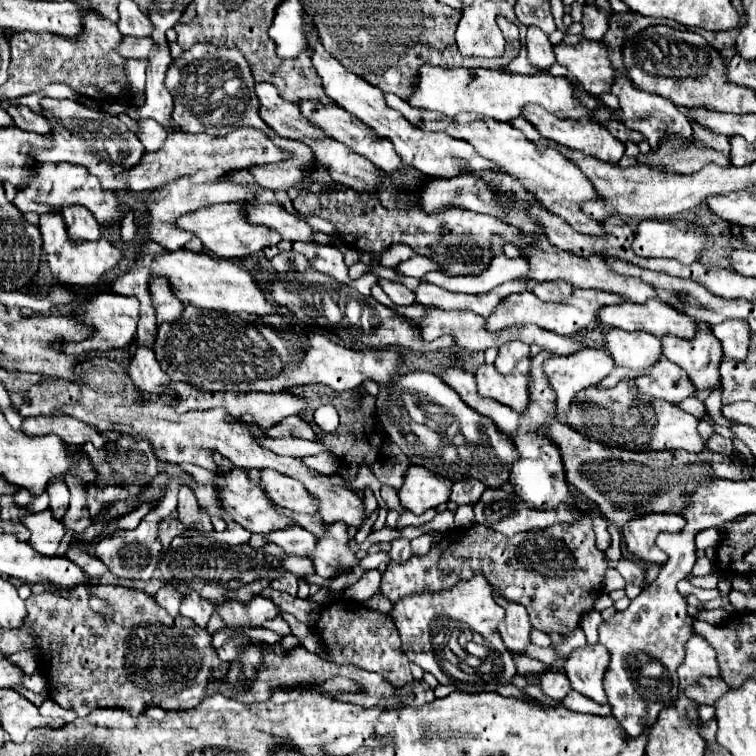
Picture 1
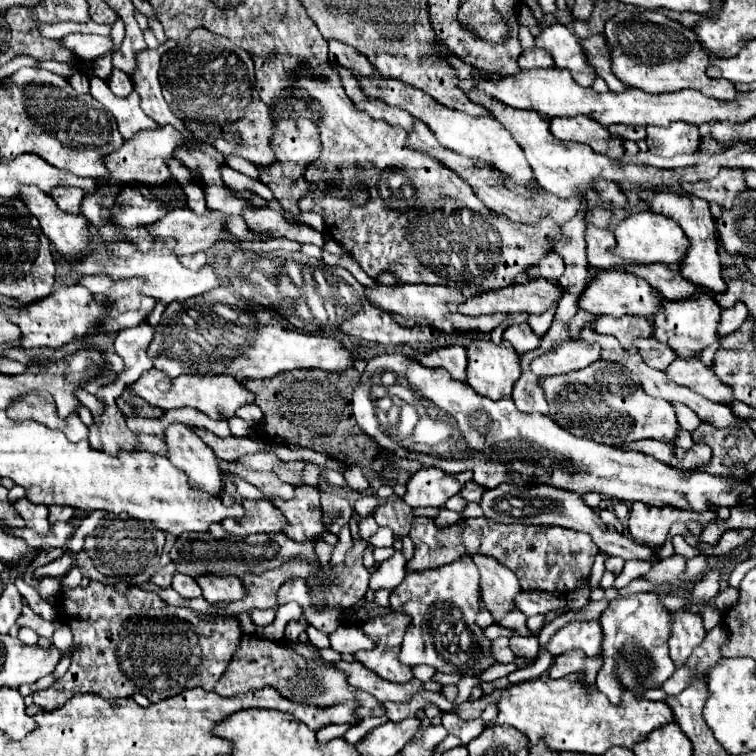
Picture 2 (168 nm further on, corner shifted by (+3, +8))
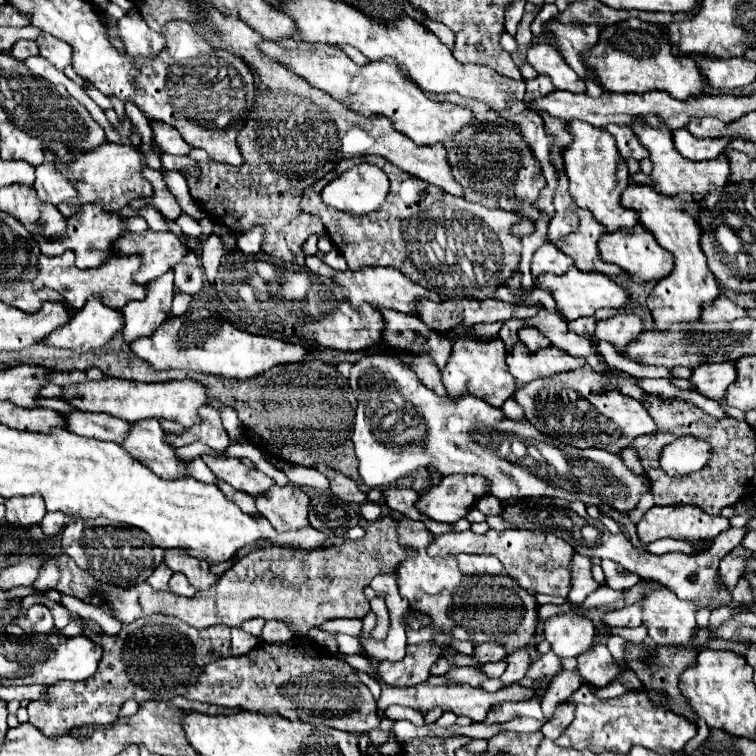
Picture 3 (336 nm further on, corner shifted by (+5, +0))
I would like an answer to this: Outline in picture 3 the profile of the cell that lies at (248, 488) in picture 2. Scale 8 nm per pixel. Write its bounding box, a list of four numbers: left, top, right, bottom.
[188,458,218,485]

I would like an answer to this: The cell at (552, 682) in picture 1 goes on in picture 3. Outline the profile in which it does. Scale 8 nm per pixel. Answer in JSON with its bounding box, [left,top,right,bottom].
[576,646,618,686]

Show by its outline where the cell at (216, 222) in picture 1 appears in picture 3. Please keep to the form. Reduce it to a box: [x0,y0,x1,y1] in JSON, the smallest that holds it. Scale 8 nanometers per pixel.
[116,230,190,284]

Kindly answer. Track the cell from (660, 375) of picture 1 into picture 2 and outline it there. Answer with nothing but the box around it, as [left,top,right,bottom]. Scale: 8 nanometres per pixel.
[666,356,734,404]

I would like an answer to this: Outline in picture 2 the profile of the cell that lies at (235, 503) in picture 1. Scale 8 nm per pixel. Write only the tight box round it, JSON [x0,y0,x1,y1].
[164,424,224,494]

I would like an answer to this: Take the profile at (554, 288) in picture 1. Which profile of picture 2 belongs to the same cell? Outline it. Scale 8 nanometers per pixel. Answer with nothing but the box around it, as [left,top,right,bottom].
[536,252,564,280]

